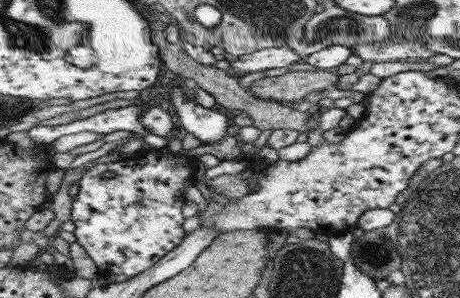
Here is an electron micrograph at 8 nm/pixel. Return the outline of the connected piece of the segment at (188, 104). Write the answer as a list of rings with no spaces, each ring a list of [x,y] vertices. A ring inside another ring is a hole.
[[[174,87],[171,89],[171,101],[177,111],[178,122],[181,130],[192,133],[201,145],[212,145],[226,137],[228,127],[233,125],[228,115],[215,113],[212,109],[200,106],[195,99],[186,97],[185,88]]]

